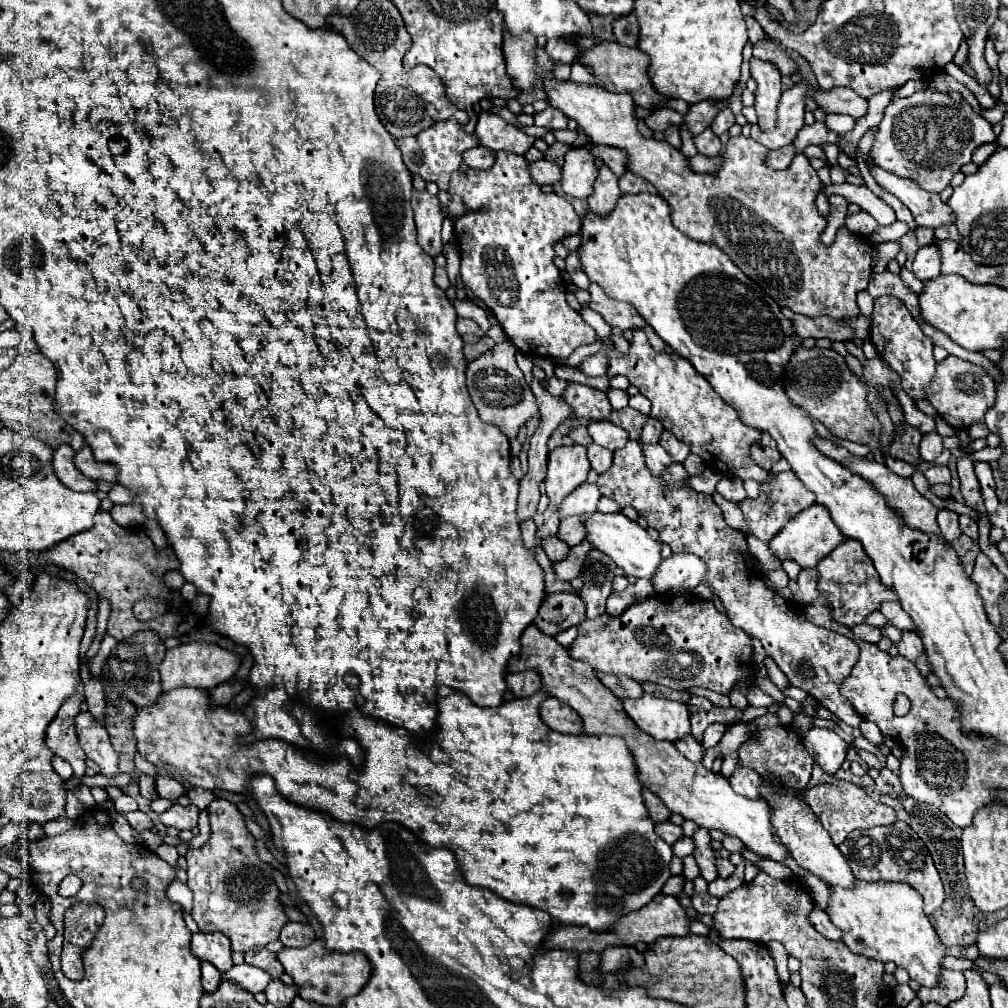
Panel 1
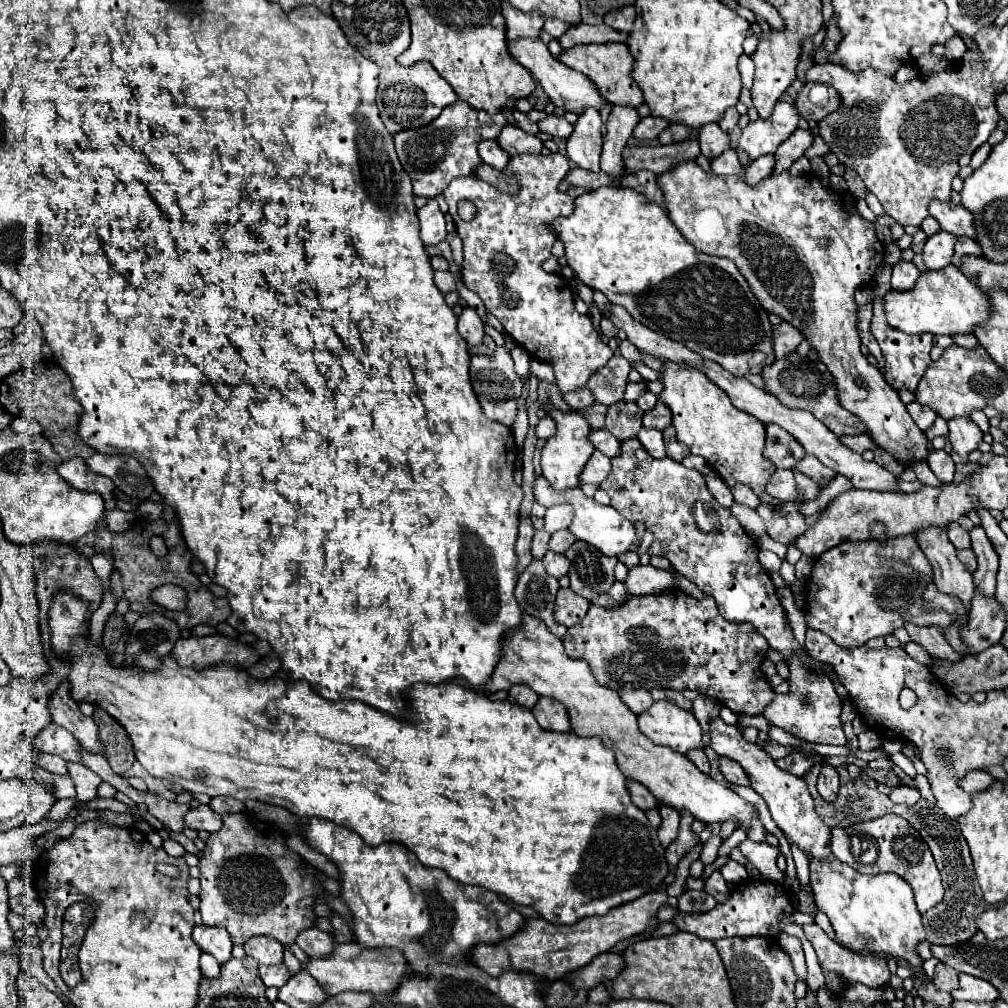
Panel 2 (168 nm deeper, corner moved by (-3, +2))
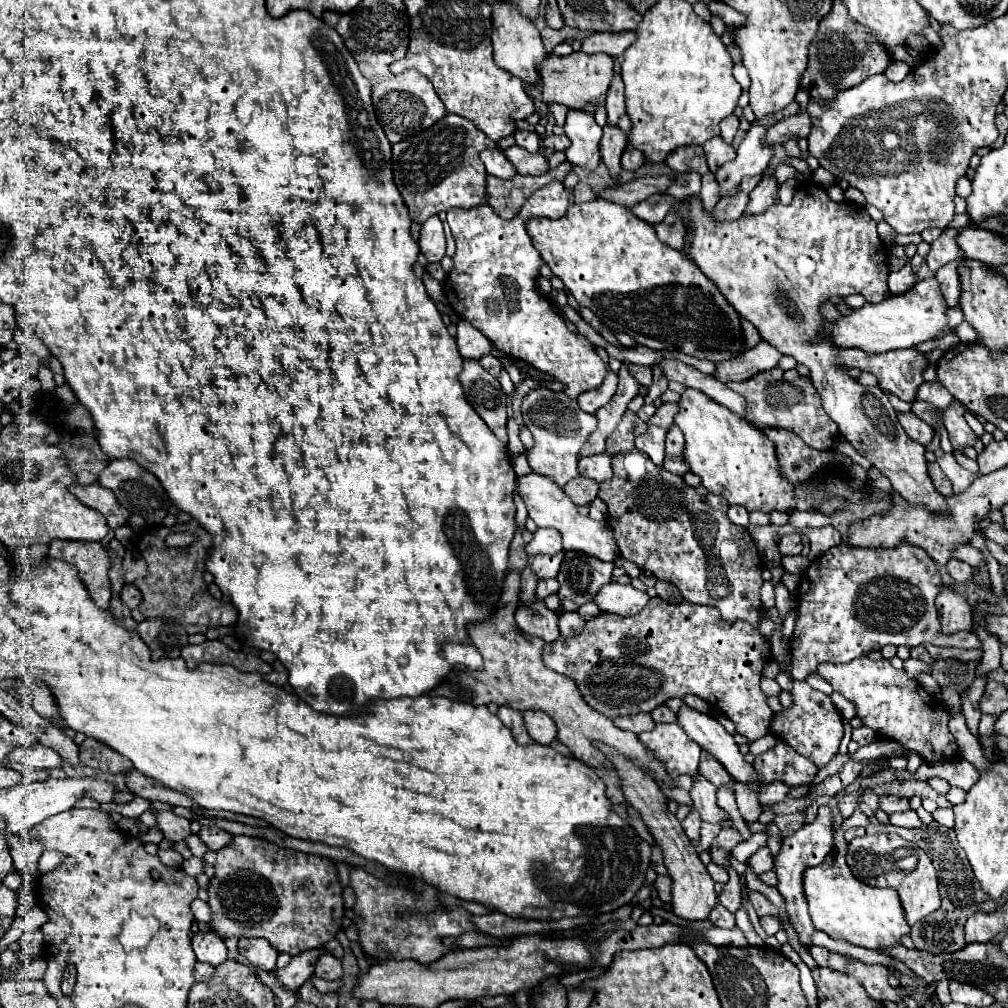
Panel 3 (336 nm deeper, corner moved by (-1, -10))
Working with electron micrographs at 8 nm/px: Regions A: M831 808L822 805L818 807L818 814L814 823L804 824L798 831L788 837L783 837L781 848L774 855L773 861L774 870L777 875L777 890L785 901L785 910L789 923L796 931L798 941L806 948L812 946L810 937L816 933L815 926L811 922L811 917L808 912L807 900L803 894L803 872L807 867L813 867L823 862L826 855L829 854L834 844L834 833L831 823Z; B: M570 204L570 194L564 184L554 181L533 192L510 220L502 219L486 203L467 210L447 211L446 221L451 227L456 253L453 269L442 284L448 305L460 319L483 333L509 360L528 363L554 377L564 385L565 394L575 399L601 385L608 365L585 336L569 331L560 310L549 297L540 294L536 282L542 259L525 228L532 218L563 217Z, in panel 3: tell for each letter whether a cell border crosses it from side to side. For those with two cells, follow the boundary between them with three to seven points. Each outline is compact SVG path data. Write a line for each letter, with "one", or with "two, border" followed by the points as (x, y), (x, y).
A: one
B: one

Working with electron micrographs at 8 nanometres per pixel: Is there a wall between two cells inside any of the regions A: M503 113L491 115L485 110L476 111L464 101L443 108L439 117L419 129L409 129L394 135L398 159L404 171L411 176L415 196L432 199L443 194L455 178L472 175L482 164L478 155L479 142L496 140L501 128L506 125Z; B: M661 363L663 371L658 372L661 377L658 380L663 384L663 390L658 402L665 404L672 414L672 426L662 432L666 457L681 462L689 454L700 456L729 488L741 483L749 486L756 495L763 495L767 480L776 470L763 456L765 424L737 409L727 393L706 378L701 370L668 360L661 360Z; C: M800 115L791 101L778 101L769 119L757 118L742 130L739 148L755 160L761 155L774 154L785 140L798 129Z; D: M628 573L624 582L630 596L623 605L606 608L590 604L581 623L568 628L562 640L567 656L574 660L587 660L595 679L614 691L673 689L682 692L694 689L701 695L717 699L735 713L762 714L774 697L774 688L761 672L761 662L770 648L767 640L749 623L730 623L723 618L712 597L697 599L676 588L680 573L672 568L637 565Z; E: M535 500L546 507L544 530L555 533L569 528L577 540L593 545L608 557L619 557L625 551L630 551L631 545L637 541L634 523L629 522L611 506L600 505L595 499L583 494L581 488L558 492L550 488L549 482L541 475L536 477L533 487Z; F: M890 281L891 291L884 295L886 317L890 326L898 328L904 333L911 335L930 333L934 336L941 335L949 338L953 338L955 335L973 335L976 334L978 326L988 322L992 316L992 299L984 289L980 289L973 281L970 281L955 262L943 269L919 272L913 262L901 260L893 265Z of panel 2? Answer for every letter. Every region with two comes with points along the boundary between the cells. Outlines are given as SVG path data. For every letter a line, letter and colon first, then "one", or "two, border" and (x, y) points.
A: one
B: two, border (672, 425), (676, 438), (689, 449), (690, 453)
C: one
D: two, border (675, 588), (672, 587), (653, 594), (630, 596)
E: two, border (547, 508), (552, 504), (568, 502), (573, 507), (569, 527)
F: two, border (921, 272), (911, 289), (904, 291), (891, 290)

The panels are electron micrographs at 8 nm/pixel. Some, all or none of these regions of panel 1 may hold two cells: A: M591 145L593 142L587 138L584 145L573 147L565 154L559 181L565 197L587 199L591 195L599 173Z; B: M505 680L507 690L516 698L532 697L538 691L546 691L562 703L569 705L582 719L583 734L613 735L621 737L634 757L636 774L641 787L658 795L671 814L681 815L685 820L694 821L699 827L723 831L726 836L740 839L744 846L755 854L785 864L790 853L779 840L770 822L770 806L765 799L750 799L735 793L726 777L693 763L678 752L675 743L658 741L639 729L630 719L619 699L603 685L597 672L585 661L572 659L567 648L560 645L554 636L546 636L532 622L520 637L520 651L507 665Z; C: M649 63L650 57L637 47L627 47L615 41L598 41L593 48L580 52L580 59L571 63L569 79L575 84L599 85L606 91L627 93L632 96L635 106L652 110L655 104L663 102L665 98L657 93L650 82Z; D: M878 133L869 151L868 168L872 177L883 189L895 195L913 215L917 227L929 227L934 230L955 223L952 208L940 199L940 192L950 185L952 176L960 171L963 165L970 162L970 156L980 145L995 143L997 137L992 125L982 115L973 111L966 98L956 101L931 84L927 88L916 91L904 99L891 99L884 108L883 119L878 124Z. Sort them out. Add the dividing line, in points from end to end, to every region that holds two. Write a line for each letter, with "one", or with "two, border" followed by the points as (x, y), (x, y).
A: one
B: two, border (507, 674), (531, 669), (539, 676), (543, 689)
C: two, border (580, 59), (579, 61), (588, 68), (599, 84)
D: two, border (868, 161), (903, 178), (913, 180), (925, 190), (939, 194)

